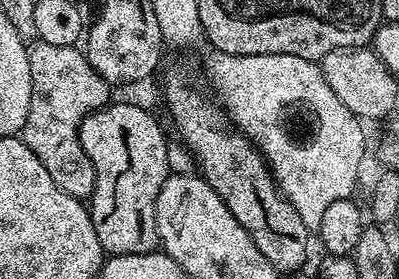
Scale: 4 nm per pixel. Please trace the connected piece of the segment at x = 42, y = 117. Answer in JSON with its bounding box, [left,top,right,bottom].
[21,42,112,200]

